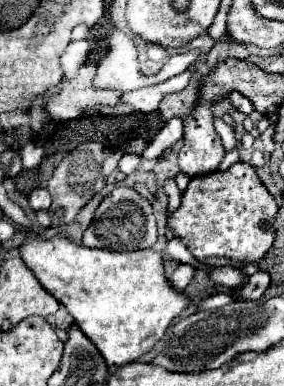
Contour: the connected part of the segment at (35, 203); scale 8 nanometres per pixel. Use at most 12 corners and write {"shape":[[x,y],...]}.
{"shape":[[46,189],[30,191],[30,207],[48,209],[50,193]]}

